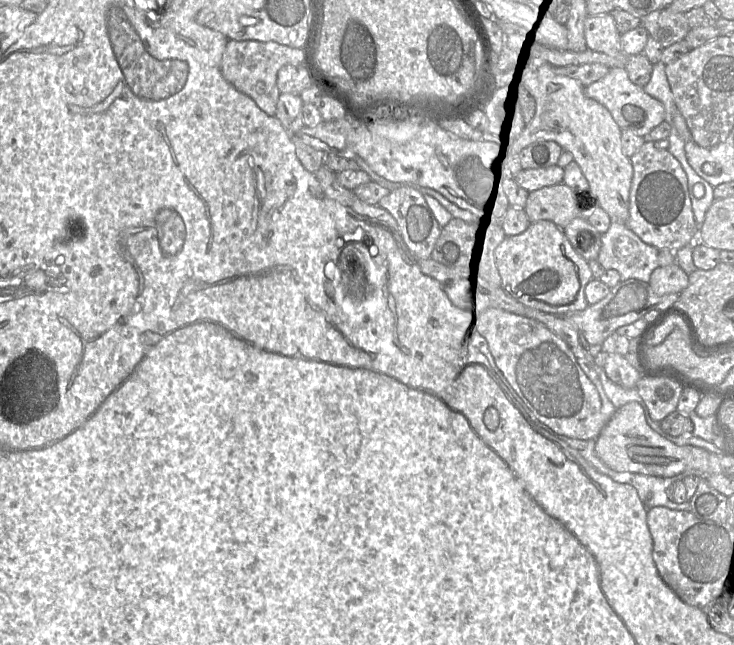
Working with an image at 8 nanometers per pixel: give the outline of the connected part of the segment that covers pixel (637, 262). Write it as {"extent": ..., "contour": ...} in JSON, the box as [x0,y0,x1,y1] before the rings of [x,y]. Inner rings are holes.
{"extent":[597,221,659,283],"contour":[[[612,221],[609,229],[601,235],[597,261],[604,270],[617,270],[621,280],[637,279],[648,283],[651,273],[659,266],[658,252],[659,249],[642,241],[625,224]]]}

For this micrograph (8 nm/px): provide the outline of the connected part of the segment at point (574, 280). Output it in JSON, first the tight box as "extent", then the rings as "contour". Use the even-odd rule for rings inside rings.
{"extent":[499,221,593,316],"contour":[[[551,221],[533,222],[524,232],[506,240],[499,272],[504,290],[527,307],[563,316],[588,306],[585,287],[593,279],[589,264],[574,250],[563,229]]]}

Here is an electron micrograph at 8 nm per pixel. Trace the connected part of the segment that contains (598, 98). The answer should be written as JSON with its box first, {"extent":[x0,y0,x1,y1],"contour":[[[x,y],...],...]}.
{"extent":[584,67,665,138],"contour":[[[624,67],[609,69],[602,79],[585,86],[584,93],[607,109],[621,130],[630,130],[640,137],[647,138],[655,127],[665,121],[663,104],[632,83]]]}

